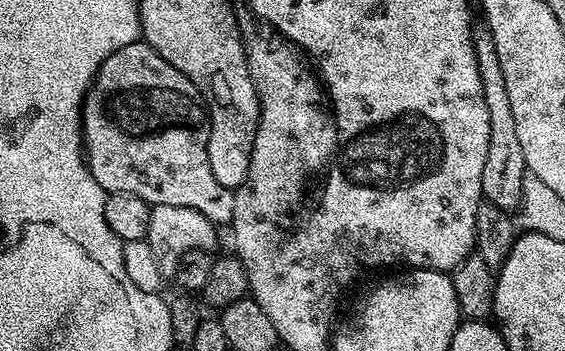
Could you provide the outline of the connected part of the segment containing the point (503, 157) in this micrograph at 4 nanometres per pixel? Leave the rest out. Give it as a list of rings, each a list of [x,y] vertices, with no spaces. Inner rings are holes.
[[[476,25],[472,29],[474,53],[478,61],[478,73],[482,77],[482,97],[486,97],[486,113],[490,113],[490,149],[486,149],[486,165],[482,168],[482,196],[487,202],[509,213],[520,206],[522,185],[528,171],[522,157],[522,145],[514,129],[514,113],[510,110],[510,93],[506,93],[506,77],[502,77],[502,65],[498,61],[498,49],[487,26]]]

